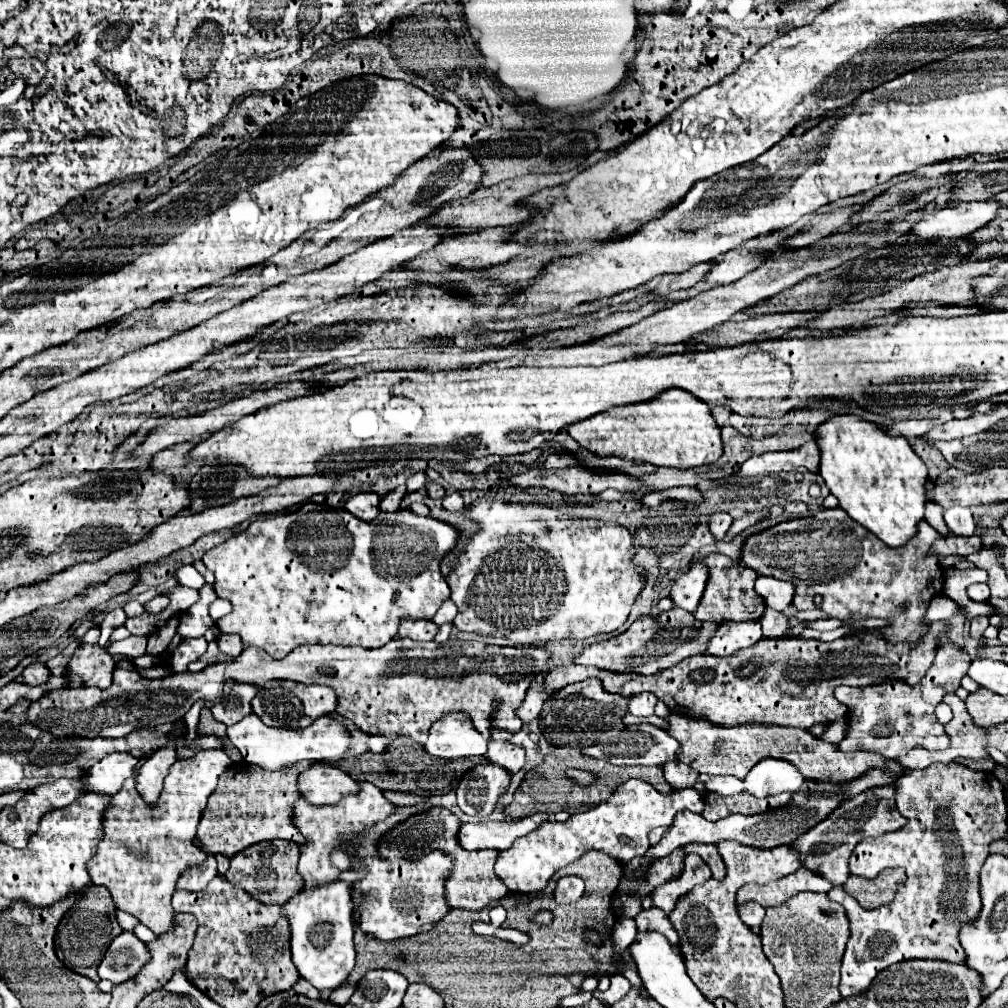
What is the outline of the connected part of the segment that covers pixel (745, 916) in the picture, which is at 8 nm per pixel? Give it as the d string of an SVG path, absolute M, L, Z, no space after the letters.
M746 902L746 904L738 904L738 914L742 918L742 922L746 926L760 926L762 924L762 916L764 916L764 908L756 902Z

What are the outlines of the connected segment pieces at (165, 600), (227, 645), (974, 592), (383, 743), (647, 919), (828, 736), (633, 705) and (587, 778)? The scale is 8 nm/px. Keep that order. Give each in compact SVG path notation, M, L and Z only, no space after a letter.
M158 594L158 596L154 596L152 600L148 600L148 602L144 604L144 610L146 610L148 614L156 616L156 614L160 614L164 608L168 608L168 604L170 604L170 598L168 598L166 594Z
M238 634L220 636L218 646L220 646L220 650L224 650L224 654L228 654L228 656L240 656L240 652L242 652L242 640L240 640Z
M972 584L968 588L968 596L976 602L984 602L990 598L990 592L988 592L988 584Z
M370 736L370 738L366 740L366 744L368 744L368 750L370 750L370 752L380 754L380 752L384 752L384 750L388 748L388 738L386 738L386 736Z
M660 908L640 910L634 920L638 924L638 932L662 932L670 940L670 944L678 946L678 934L674 934L674 926Z
M846 718L830 724L822 738L824 738L824 740L830 740L830 742L840 742L840 740L844 738L844 732L846 732Z
M642 692L642 694L636 694L630 698L630 704L628 704L628 710L634 714L634 716L642 716L642 718L648 718L654 714L654 706L656 706L658 698L650 692Z
M568 770L568 778L572 778L576 784L580 784L580 786L588 786L588 784L592 784L596 778L594 778L594 774L590 774L590 772L582 772L582 770Z

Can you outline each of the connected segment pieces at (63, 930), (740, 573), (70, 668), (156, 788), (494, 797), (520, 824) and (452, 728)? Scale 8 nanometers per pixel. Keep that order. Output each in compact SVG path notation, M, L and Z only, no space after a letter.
M90 886L88 892L86 892L86 904L78 906L74 904L74 908L70 908L64 918L60 920L58 928L56 928L56 936L54 936L54 950L56 950L56 956L62 960L62 964L80 974L80 976L86 976L94 982L100 982L98 974L96 974L96 968L98 964L102 962L102 956L106 952L106 948L110 946L110 940L122 932L122 928L118 926L112 910L112 900L106 892L106 888L102 886Z
M710 554L706 560L702 560L706 564L710 564L710 580L706 584L704 596L694 612L694 618L700 622L746 622L746 620L760 620L766 604L762 600L762 596L756 594L754 590L754 580L756 580L756 572L724 554Z
M82 642L74 650L62 676L74 682L74 686L108 688L112 684L114 668L116 668L116 660L110 656L106 648L102 648L100 644Z
M166 748L166 750L154 752L154 756L150 756L142 764L140 774L136 776L136 790L142 796L142 800L148 802L150 806L158 802L158 796L164 786L164 778L168 776L168 768L174 762L176 762L174 748Z
M496 764L476 766L458 784L458 808L468 816L490 816L508 784L510 774Z
M534 814L534 816L526 816L522 820L506 820L506 822L478 822L478 824L462 824L458 830L458 844L464 850L506 850L510 848L510 844L518 838L524 836L526 832L532 832L534 828L538 828L538 824L544 824L546 820L550 820L550 814Z
M462 712L446 714L438 724L432 726L432 738L424 744L426 752L438 758L462 758L462 756L484 756L486 738L474 728L470 718Z

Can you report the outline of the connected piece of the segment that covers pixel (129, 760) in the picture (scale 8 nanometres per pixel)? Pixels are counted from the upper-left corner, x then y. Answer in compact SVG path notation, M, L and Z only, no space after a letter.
M114 752L104 756L98 764L90 768L86 776L82 776L82 792L94 792L94 794L104 794L104 796L114 796L126 778L134 774L138 758L126 752Z

